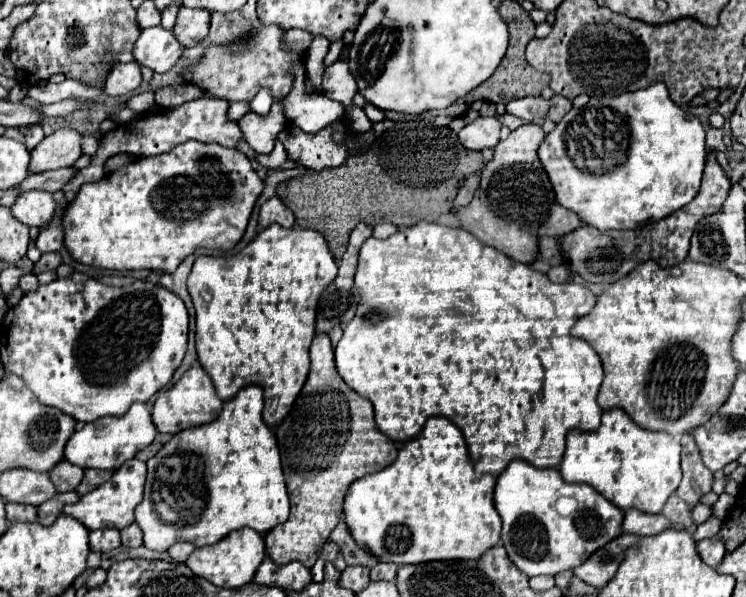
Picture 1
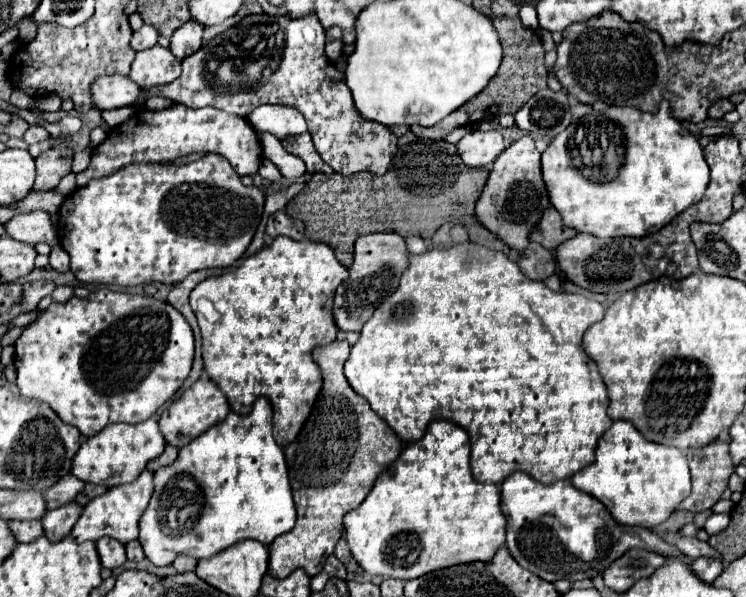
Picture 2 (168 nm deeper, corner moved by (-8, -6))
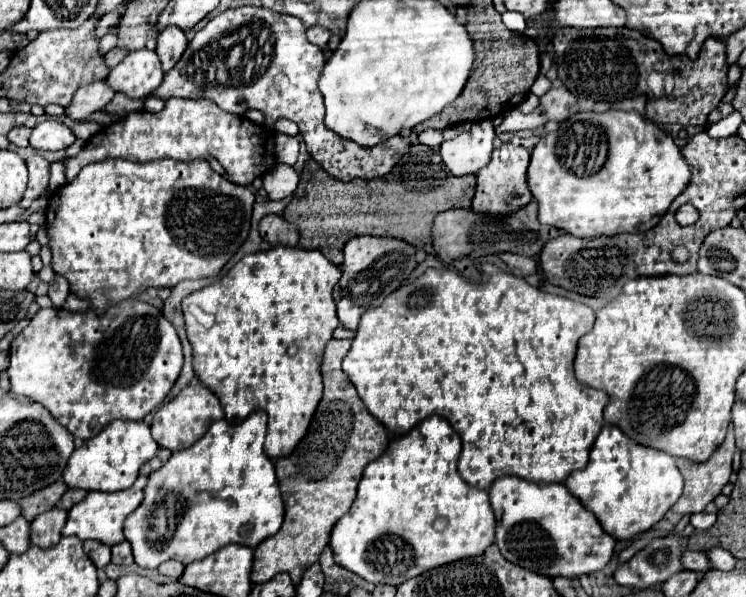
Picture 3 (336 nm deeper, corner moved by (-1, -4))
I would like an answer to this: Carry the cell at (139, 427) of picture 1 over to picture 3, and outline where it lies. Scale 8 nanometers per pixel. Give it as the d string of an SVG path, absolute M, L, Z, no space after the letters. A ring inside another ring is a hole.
M113 420L97 436L85 440L79 448L75 448L63 470L63 480L69 488L101 490L101 492L123 490L135 482L141 464L151 460L157 454L157 450L159 446L151 438L151 430L145 422Z

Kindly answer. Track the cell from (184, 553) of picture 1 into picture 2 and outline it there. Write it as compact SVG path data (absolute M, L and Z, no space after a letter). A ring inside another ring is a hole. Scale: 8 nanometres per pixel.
M178 556L178 558L172 562L172 566L176 568L178 574L192 572L192 570L196 568L196 564L198 564L198 560L196 560L196 558L190 558L190 556Z

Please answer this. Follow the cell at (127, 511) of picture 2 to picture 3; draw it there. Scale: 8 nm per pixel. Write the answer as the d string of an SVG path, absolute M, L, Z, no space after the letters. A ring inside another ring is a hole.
M139 476L135 480L135 484L127 490L89 492L85 496L85 500L81 500L79 504L75 504L69 510L69 518L67 518L67 524L63 528L63 536L77 536L81 540L99 540L99 542L105 542L109 546L123 542L125 540L125 534L123 534L125 518L143 502L145 484L147 484L147 476Z

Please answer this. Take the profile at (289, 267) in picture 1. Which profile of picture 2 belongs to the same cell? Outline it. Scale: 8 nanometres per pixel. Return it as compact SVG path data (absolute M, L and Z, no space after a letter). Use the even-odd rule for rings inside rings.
M278 236L270 246L246 258L234 272L206 278L190 294L189 303L202 332L204 370L226 394L236 414L246 416L256 398L268 398L274 408L274 438L282 448L296 440L322 388L322 374L312 360L312 350L336 340L338 328L332 312L334 292L346 278L348 270L338 262L330 246L306 238L296 242Z

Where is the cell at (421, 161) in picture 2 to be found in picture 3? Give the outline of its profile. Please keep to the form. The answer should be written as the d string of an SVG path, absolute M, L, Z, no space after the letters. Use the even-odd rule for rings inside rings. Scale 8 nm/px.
M413 144L389 174L375 180L341 182L329 176L315 160L309 160L283 218L297 226L301 248L317 248L333 264L341 266L343 246L353 236L395 236L405 242L427 244L433 218L449 208L471 208L473 194L473 174L453 176L443 164L437 148Z

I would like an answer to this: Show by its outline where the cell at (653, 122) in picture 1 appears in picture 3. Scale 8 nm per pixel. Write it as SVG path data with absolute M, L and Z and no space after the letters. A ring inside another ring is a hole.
M607 110L603 114L577 112L561 122L557 130L539 140L533 148L527 172L529 190L539 202L541 224L561 228L579 238L651 230L665 216L671 202L689 186L689 182L691 168L681 148L665 130L635 110ZM573 174L593 174L593 178L573 178Z

